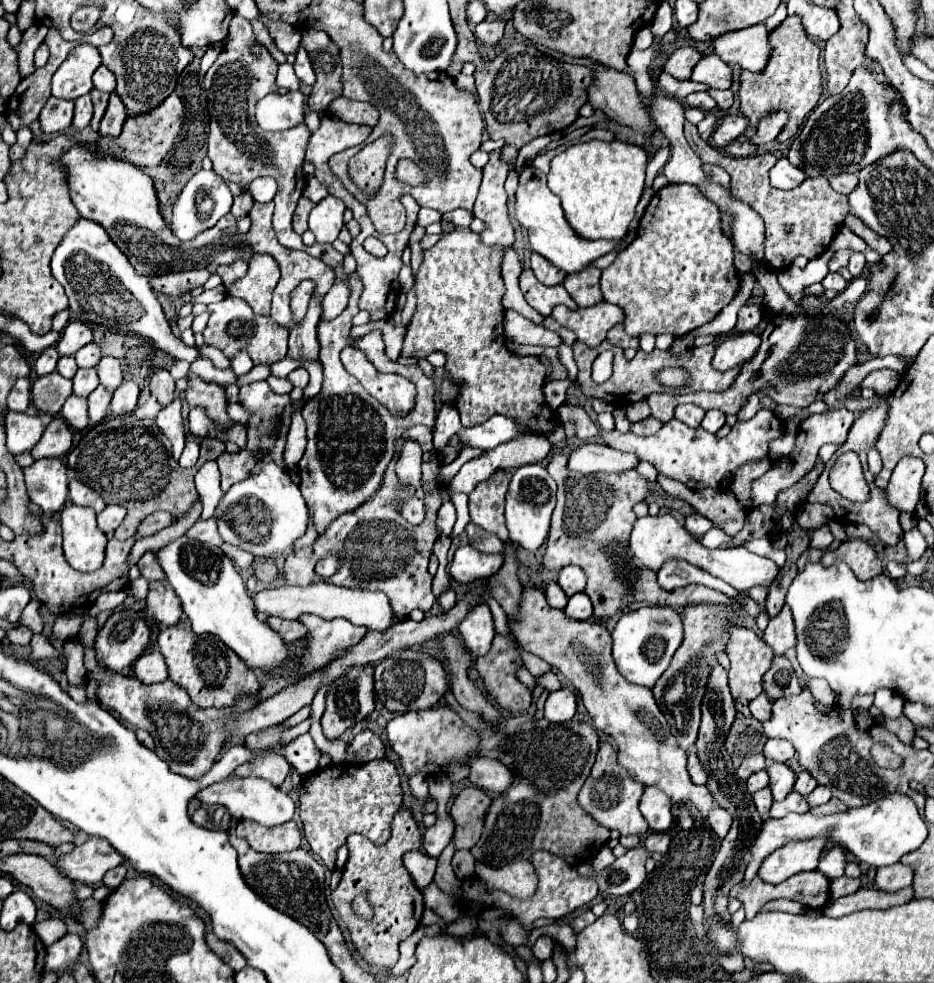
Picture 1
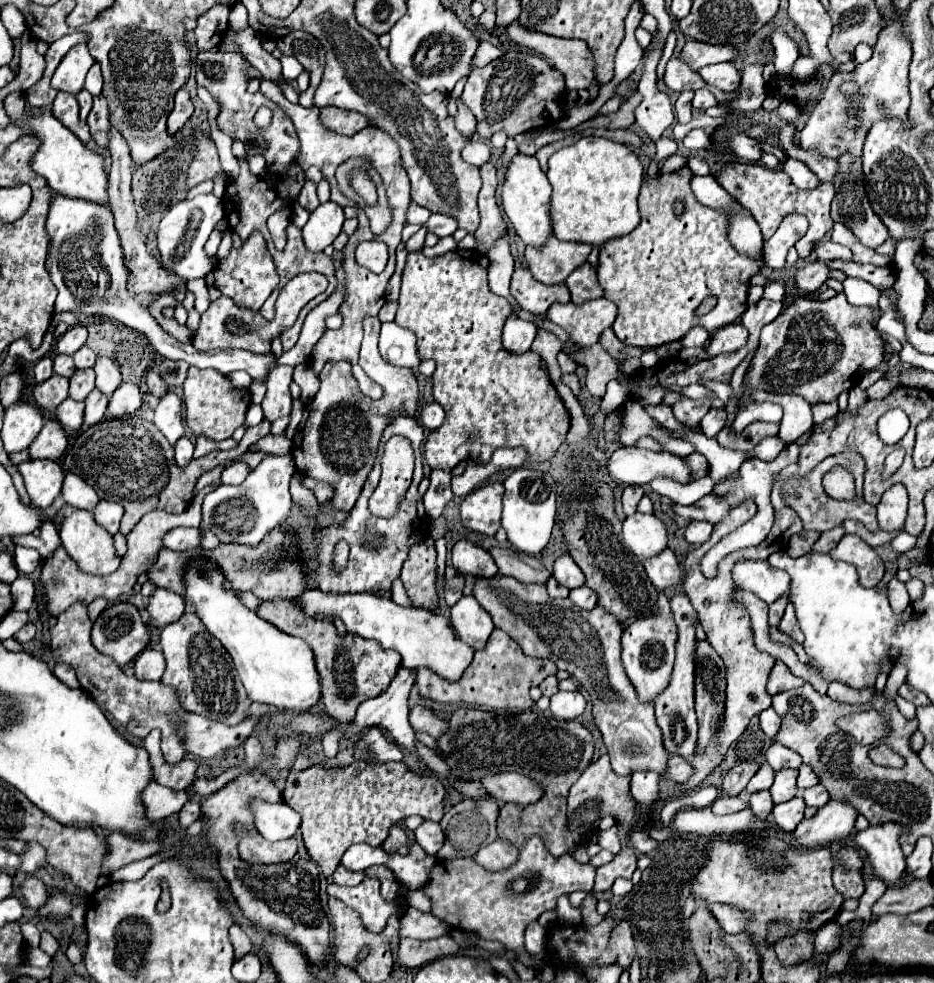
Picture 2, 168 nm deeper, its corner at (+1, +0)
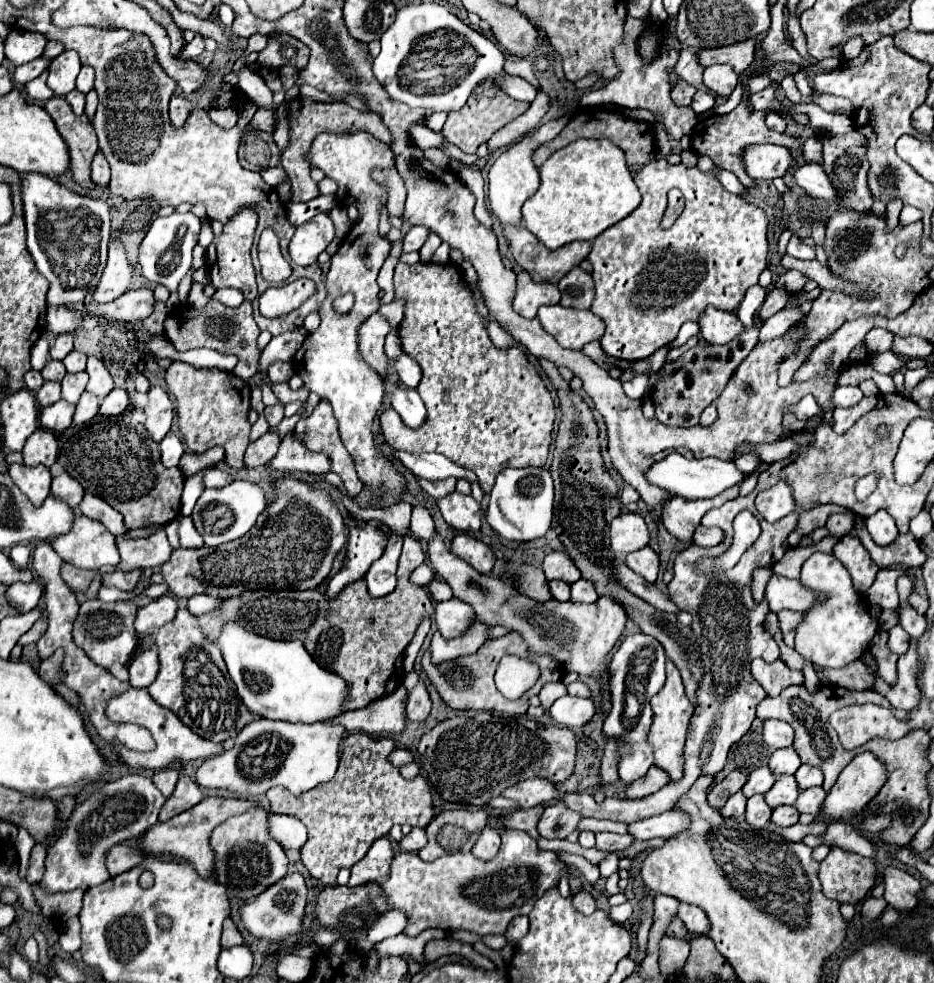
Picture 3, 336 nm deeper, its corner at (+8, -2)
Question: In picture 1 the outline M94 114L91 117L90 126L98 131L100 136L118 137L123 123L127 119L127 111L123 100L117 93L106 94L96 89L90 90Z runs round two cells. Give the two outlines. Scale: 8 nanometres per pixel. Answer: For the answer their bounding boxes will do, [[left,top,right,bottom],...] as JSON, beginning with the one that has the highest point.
[[90,89,109,131],[98,91,127,137]]

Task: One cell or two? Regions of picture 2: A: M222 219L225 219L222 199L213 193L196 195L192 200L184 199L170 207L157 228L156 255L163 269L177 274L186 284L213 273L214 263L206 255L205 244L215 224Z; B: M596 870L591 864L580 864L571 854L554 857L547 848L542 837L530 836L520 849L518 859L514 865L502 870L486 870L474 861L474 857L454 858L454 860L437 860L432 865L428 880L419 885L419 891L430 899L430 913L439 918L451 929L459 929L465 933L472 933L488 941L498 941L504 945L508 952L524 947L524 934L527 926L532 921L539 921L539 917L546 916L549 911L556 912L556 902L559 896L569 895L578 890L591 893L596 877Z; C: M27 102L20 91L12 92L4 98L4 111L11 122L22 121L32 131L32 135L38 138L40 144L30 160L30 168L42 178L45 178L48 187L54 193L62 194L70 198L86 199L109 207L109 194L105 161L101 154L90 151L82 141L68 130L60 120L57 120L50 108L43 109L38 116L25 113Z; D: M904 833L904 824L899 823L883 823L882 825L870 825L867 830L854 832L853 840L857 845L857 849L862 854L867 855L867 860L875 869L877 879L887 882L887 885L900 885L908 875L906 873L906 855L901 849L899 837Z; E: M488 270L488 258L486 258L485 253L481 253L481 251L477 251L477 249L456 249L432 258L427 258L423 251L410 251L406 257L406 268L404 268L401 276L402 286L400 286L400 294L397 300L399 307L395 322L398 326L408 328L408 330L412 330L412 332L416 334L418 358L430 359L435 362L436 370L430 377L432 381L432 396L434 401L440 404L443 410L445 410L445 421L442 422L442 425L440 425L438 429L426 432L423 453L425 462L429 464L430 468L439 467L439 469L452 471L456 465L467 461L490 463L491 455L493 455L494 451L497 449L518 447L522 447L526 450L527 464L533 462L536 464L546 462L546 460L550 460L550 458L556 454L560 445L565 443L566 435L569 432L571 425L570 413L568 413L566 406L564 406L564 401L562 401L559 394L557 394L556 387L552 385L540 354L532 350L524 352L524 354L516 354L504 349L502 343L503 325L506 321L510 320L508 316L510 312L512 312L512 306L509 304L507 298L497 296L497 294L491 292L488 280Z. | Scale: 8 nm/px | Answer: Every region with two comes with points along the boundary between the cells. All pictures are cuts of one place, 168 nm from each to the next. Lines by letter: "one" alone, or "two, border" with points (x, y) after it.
A: one
B: one
C: one
D: one
E: one

